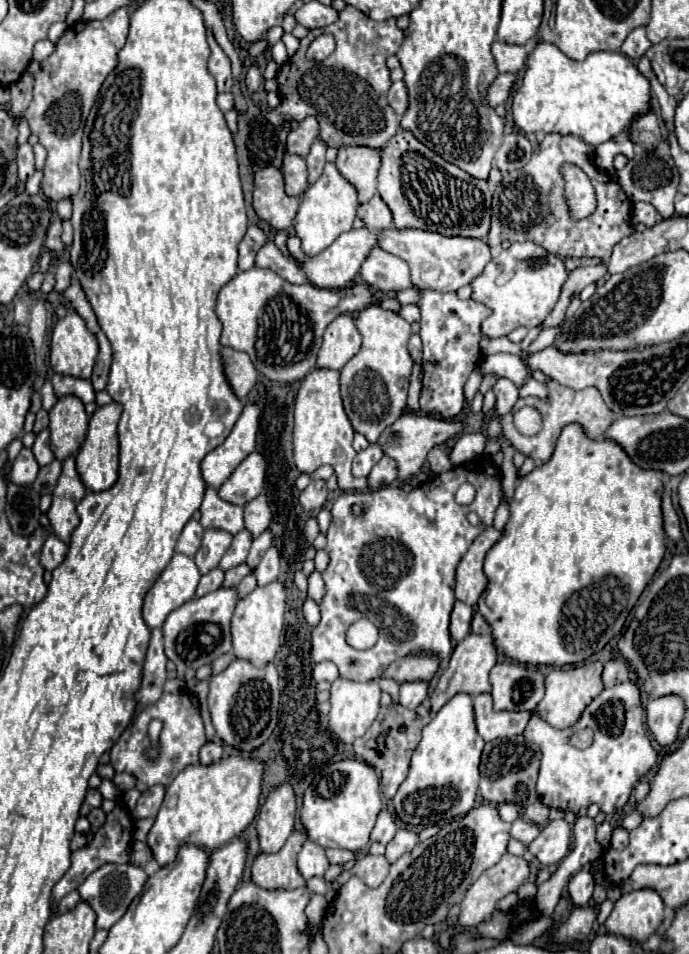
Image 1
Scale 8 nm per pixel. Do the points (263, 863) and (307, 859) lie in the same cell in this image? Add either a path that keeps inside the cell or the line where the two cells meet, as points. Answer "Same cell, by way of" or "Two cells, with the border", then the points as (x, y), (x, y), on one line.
Two cells, with the border (307, 881), (298, 870), (297, 857), (300, 853), (300, 850), (302, 849), (302, 846), (304, 845), (304, 842), (306, 842), (306, 840), (309, 839)

